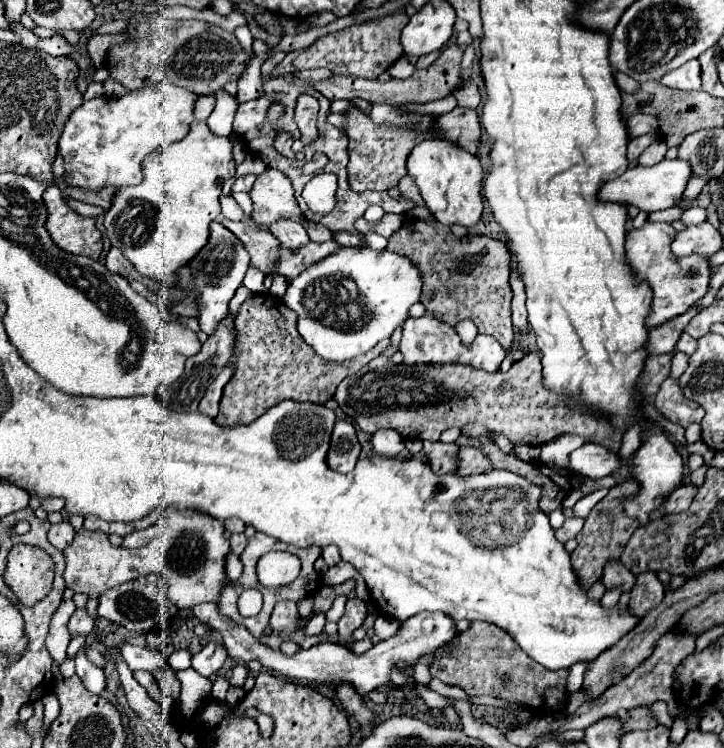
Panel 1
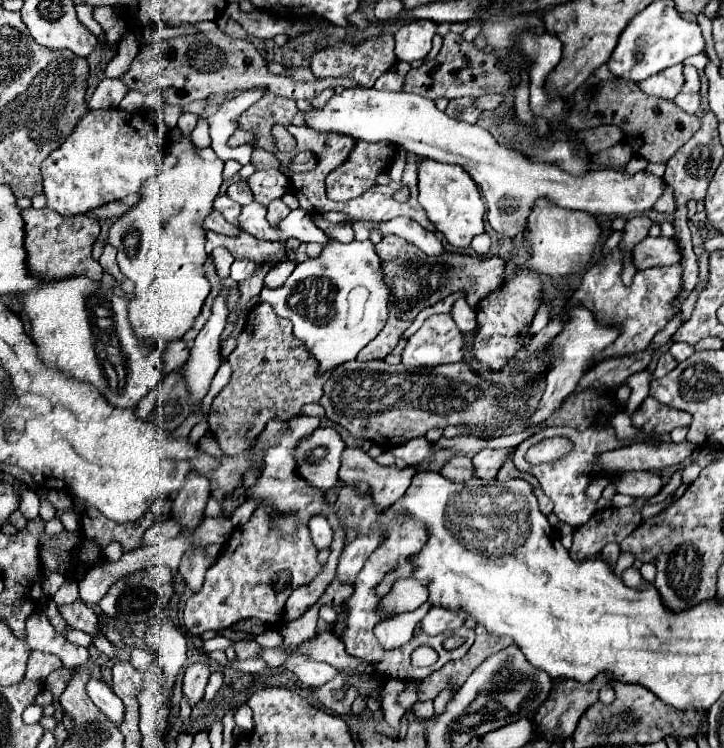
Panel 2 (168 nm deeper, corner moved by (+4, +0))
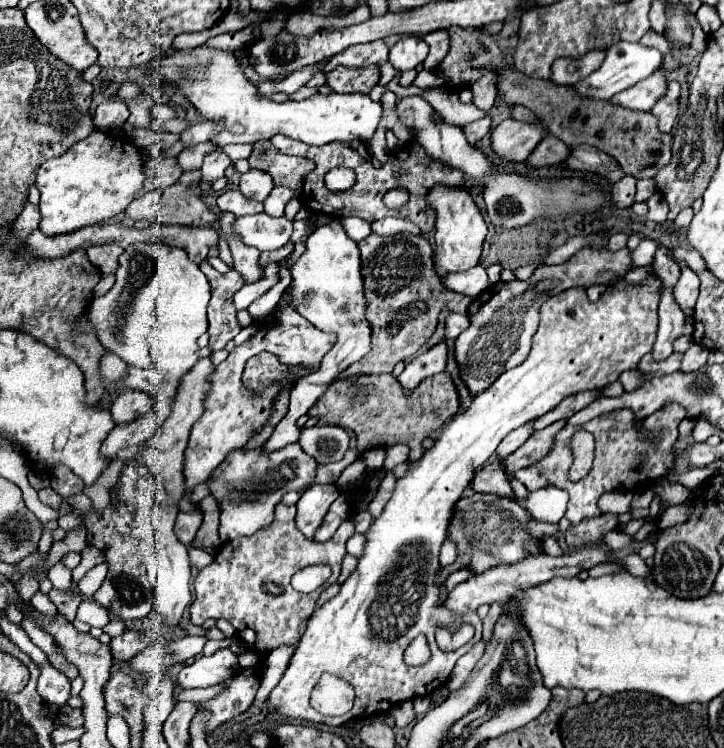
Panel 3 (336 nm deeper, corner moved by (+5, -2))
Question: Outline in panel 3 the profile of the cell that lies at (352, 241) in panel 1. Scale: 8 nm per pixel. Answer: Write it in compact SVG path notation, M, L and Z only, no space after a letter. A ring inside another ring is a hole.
M266 213L236 217L232 223L232 235L258 251L274 251L288 243L292 235L292 221L286 217L270 217Z

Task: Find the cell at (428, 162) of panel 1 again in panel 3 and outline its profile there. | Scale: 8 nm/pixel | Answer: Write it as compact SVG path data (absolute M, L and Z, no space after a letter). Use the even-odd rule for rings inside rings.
M434 187L428 193L428 203L436 211L436 247L434 247L434 269L436 275L444 281L448 273L466 271L480 263L482 243L488 233L488 227L472 201L472 195L466 189L456 187Z

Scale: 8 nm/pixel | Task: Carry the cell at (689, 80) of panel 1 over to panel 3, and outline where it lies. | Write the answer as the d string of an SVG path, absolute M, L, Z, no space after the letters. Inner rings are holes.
M662 71L652 73L650 77L642 79L640 83L632 85L630 89L624 89L620 93L616 93L610 103L612 105L622 105L626 109L634 109L634 111L650 111L652 103L656 103L656 99L660 99L660 95L666 91L666 79Z

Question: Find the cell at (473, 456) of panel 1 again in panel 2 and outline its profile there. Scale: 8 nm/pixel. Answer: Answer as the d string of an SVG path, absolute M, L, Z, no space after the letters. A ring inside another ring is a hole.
M483 449L481 453L477 453L473 457L473 465L475 465L475 477L483 477L483 479L491 479L497 475L499 467L505 463L505 455L507 449Z

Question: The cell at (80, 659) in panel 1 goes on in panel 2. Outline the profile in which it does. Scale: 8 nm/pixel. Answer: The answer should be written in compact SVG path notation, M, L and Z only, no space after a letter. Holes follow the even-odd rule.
M91 677L87 683L85 683L85 691L89 695L89 699L113 721L113 723L121 723L121 717L123 717L123 701L105 685L103 679L97 679L97 677Z

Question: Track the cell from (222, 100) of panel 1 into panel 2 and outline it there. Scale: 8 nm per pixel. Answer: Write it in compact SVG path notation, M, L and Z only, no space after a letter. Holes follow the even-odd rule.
M199 119L197 127L191 133L193 137L193 145L197 147L209 147L211 145L211 137L209 137L209 121L207 119Z

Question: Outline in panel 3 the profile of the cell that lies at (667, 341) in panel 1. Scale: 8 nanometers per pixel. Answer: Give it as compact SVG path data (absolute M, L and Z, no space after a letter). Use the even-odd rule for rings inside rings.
M582 391L582 393L576 393L576 395L570 395L568 399L564 399L560 405L556 405L552 411L540 415L536 421L534 421L534 431L540 431L548 425L552 425L554 421L560 421L560 419L570 419L574 413L582 411L584 407L588 407L594 399L598 397L598 391Z

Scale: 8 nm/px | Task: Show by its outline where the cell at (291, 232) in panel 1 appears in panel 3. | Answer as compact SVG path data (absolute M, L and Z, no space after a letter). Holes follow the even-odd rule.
M274 187L272 193L268 195L268 199L264 201L264 211L272 217L280 217L284 213L286 203L292 197L298 197L298 189L290 189L290 187Z

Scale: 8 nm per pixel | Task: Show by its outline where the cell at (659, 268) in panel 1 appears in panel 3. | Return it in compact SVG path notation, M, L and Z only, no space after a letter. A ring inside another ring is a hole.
M646 279L642 283L616 283L610 285L608 291L596 301L588 301L586 293L582 289L568 289L560 295L554 295L540 307L540 325L538 331L532 337L532 351L528 353L526 361L518 365L516 369L506 371L496 379L488 391L474 397L472 405L454 415L452 421L448 421L440 435L434 439L434 445L430 449L424 449L422 457L414 461L408 469L408 473L396 481L394 493L390 501L386 503L380 517L374 519L366 533L366 545L364 553L358 559L358 565L354 573L340 585L338 595L334 595L330 601L326 601L322 607L314 611L314 615L306 621L306 631L302 633L298 647L290 659L288 669L284 671L280 683L272 689L266 705L270 715L282 715L292 719L304 719L310 723L324 723L330 727L338 727L352 719L368 719L372 715L380 715L390 711L394 705L424 697L442 687L456 661L472 649L476 641L482 637L482 619L476 611L466 613L462 621L470 621L476 629L474 637L460 649L452 653L444 653L438 649L434 641L434 631L438 623L454 623L454 613L450 609L444 609L440 601L440 589L436 587L436 575L442 569L440 565L440 547L444 539L448 537L448 525L454 513L456 503L464 495L464 491L470 487L474 479L474 471L480 469L496 451L498 443L520 425L548 413L552 407L556 407L562 399L576 395L580 391L592 391L602 389L608 383L616 381L618 375L626 369L636 369L638 361L652 351L652 345L656 341L656 329L658 329L658 287L660 279ZM418 635L426 635L428 647L432 651L432 657L428 663L420 667L410 667L404 663L404 651L410 645L410 641ZM322 673L332 673L336 677L346 679L354 691L354 707L342 717L324 717L310 705L310 691L318 683Z

